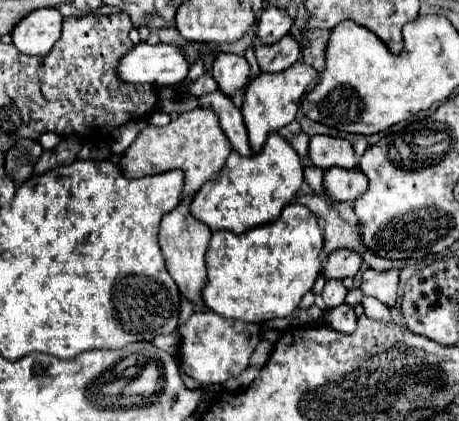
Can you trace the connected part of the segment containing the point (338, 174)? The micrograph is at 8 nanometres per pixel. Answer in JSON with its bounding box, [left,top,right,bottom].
[323,168,367,202]

